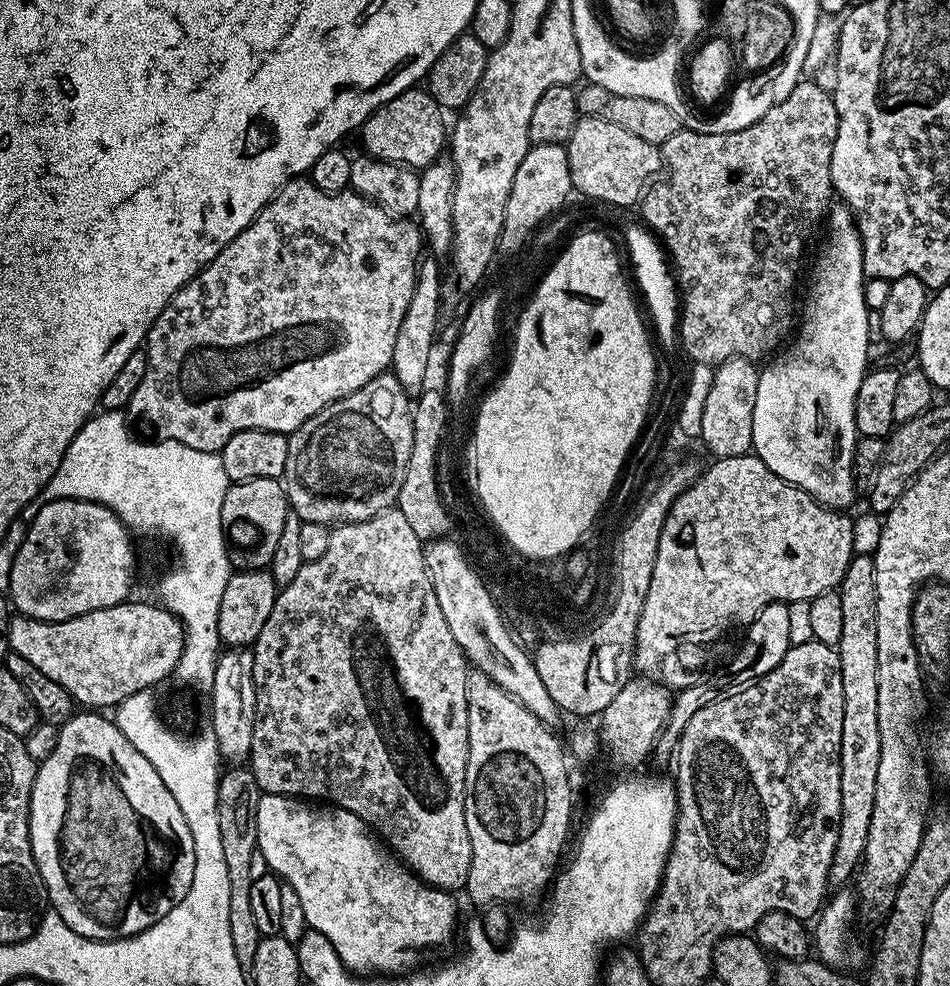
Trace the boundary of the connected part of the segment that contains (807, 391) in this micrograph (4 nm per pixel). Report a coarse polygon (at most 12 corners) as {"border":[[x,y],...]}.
{"border":[[833,207],[800,333],[759,369],[752,452],[825,508],[858,487],[860,231]]}

